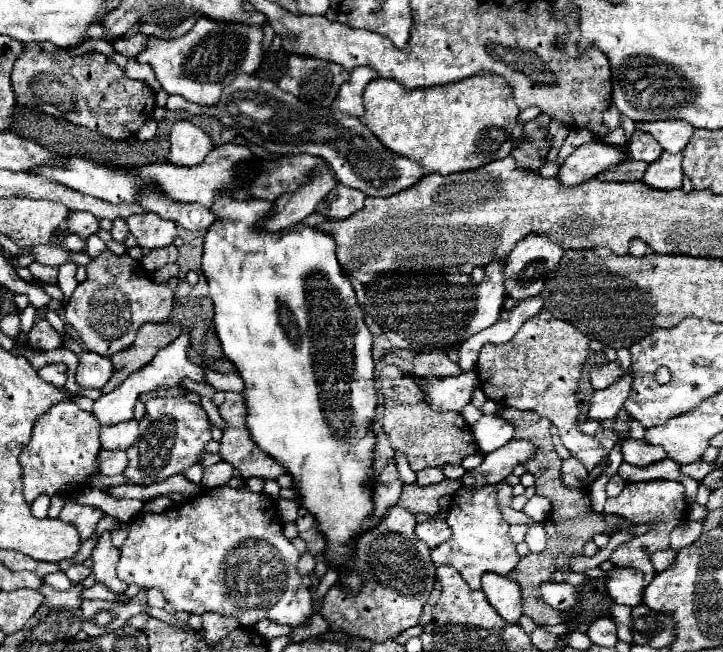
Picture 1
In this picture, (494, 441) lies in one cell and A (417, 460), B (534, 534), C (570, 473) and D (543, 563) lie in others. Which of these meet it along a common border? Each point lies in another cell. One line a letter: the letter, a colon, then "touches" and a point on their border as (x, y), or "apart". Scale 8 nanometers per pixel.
A: touches (474, 438)
B: apart
C: apart
D: touches (507, 422)

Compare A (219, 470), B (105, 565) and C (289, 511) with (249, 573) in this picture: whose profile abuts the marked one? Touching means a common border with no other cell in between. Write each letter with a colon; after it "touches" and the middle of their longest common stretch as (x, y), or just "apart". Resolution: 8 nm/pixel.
A: touches (214, 486)
B: touches (116, 569)
C: touches (276, 513)

